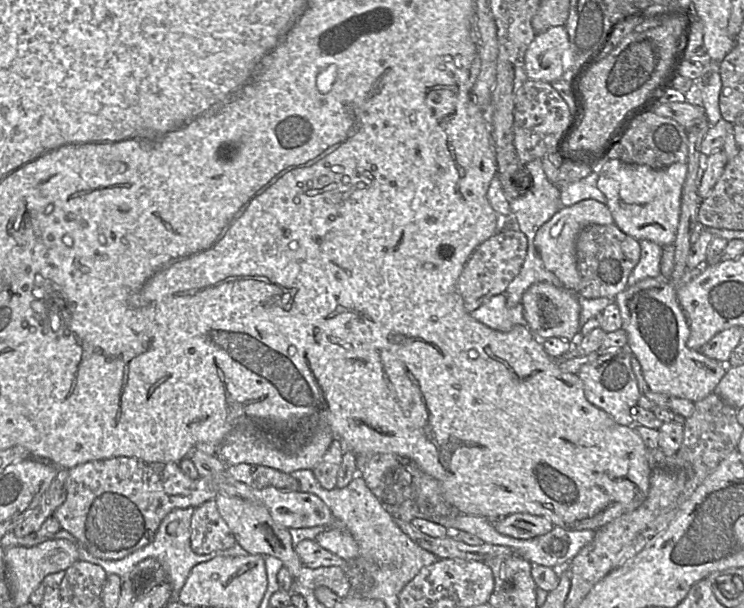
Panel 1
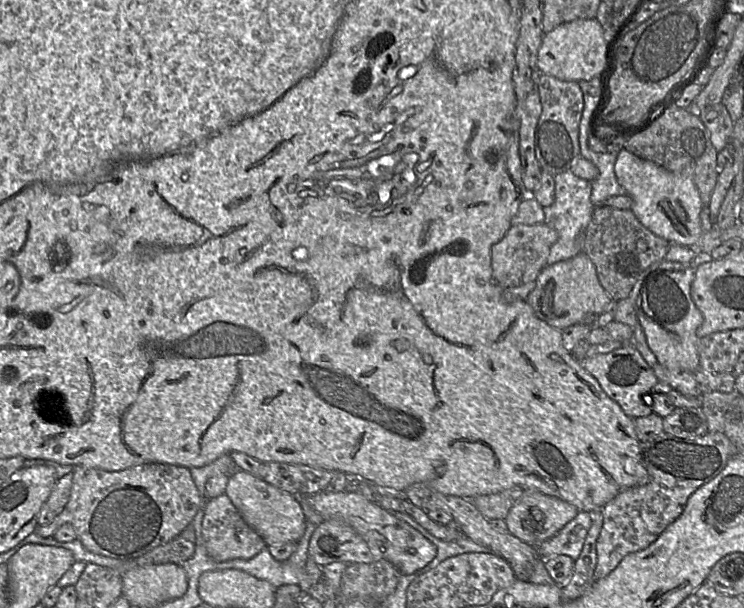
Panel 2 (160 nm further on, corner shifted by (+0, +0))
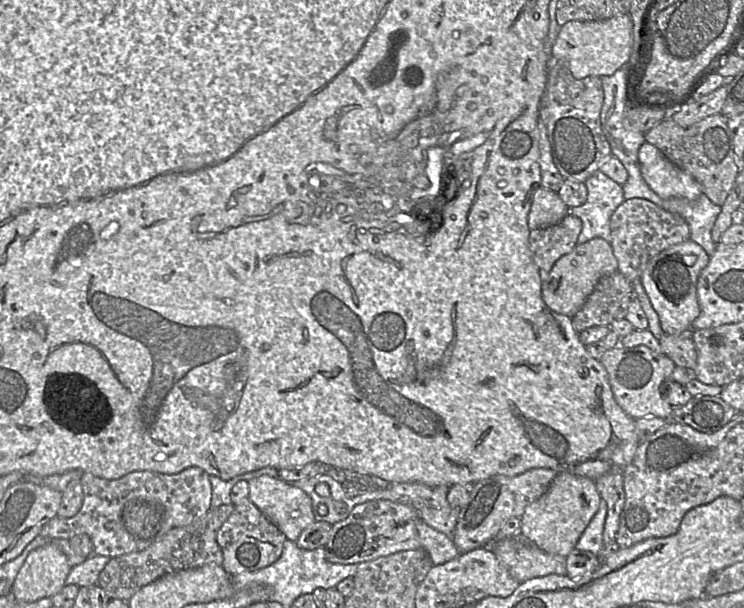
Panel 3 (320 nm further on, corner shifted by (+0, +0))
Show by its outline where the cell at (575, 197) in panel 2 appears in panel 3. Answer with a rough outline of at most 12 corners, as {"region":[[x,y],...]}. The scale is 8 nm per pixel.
{"region":[[601,172],[584,181],[587,200],[570,209],[582,221],[577,244],[610,240],[623,184]]}

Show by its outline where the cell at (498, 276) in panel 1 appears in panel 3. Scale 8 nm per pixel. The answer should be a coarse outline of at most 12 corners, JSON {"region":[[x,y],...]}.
{"region":[[568,214],[530,231],[529,249],[542,280],[575,248],[582,221]]}

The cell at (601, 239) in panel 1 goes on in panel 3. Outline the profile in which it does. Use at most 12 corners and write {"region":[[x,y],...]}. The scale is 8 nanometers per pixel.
{"region":[[641,198],[610,217],[617,271],[629,281],[688,240],[684,218]]}

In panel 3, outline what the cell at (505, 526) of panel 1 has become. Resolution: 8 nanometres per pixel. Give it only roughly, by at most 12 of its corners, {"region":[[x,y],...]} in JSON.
{"region":[[558,473],[520,533],[566,557],[597,513],[595,480]]}

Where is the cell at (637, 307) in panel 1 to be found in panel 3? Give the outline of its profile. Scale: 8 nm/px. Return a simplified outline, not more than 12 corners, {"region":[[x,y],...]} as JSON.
{"region":[[687,240],[640,282],[665,334],[692,333],[709,258]]}

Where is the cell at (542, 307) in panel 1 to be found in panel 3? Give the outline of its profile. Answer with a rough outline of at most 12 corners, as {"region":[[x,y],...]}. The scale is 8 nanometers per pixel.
{"region":[[593,238],[543,277],[542,299],[574,317],[617,271],[609,241]]}

